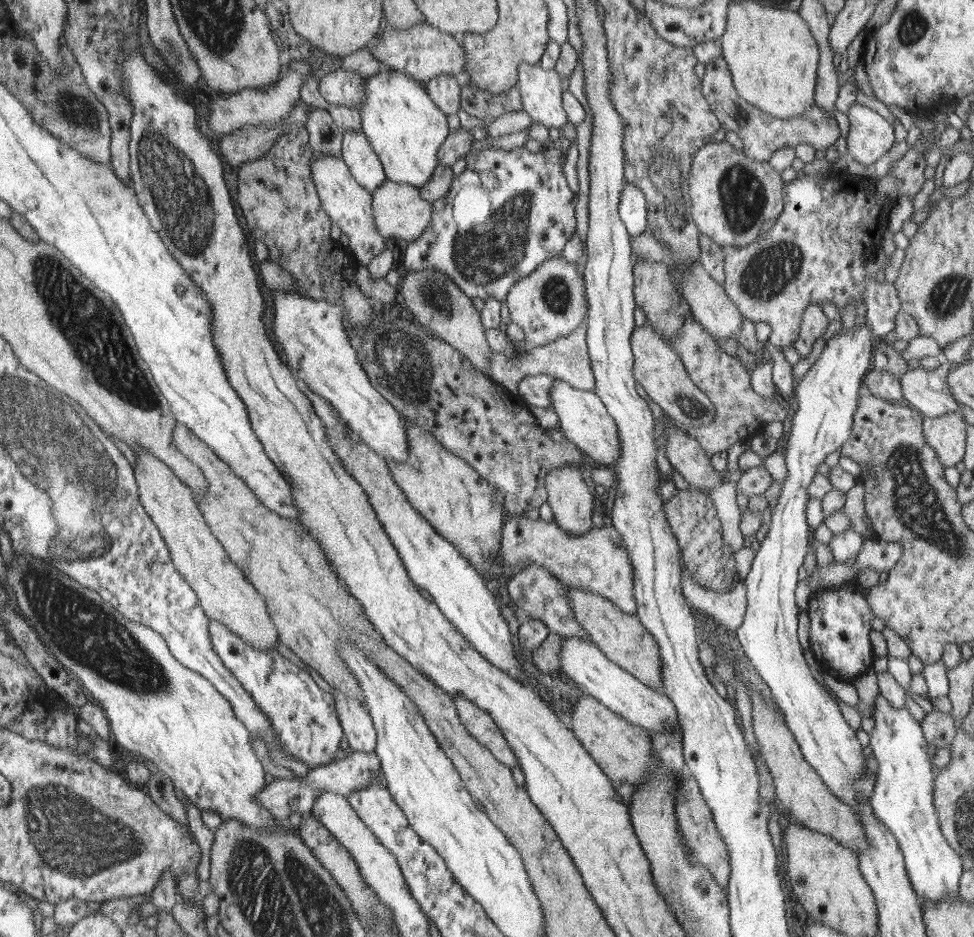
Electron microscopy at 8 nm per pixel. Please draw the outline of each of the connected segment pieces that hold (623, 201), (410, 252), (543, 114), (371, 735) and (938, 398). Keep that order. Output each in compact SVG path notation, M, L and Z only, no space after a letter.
M625 182L619 197L618 216L625 224L630 237L639 236L647 229L646 207L646 195L643 190L633 183Z
M559 135L559 138L552 142L549 139L545 144L541 144L539 152L528 152L526 148L514 148L513 150L501 150L501 148L492 148L482 150L481 152L473 152L467 154L465 158L466 166L460 174L454 176L454 181L451 182L451 190L442 197L432 201L433 210L431 211L431 222L424 232L407 244L405 252L403 252L403 266L407 271L417 271L421 269L437 269L443 271L454 283L469 297L479 298L485 301L487 298L494 298L498 301L503 301L509 293L511 285L515 281L525 278L531 272L534 272L540 264L544 264L550 258L558 256L562 252L564 244L573 235L573 229L577 229L575 216L575 202L577 195L569 190L569 185L566 176L563 174L559 155L568 151L568 138Z
M522 63L517 68L519 90L522 109L533 123L543 125L545 128L560 129L566 122L566 112L562 108L562 90L560 76L553 69L543 69L538 64Z
M335 688L331 689L331 694L335 695L333 699L337 717L341 723L342 734L346 735L348 752L374 753L377 746L377 731L365 707L353 696L345 696Z
M945 361L933 370L907 369L899 378L902 397L925 417L958 412L958 402L950 395L946 384L947 373Z

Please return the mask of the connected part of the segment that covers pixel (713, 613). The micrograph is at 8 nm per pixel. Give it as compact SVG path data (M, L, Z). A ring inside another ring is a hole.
M681 557L679 558L679 563L681 563L681 594L688 606L697 609L697 611L701 611L701 613L708 614L713 621L719 623L723 628L735 632L741 625L746 610L745 585L743 585L743 581L740 580L735 588L731 588L729 592L723 594L717 591L709 591L701 588L699 584L689 579L687 568L683 565Z

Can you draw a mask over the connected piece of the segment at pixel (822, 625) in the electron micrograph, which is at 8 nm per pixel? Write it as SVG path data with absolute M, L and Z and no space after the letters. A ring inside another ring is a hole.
M855 581L814 592L805 612L809 617L809 648L814 656L813 660L825 673L837 682L849 685L855 677L871 668L874 656L868 633L875 616L865 601L865 592L861 593Z

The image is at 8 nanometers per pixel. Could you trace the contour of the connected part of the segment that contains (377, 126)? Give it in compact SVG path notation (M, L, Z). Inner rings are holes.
M381 67L365 82L365 98L359 109L361 132L377 156L384 177L391 182L420 187L439 165L438 150L449 136L446 116L434 106L419 81L403 71Z

